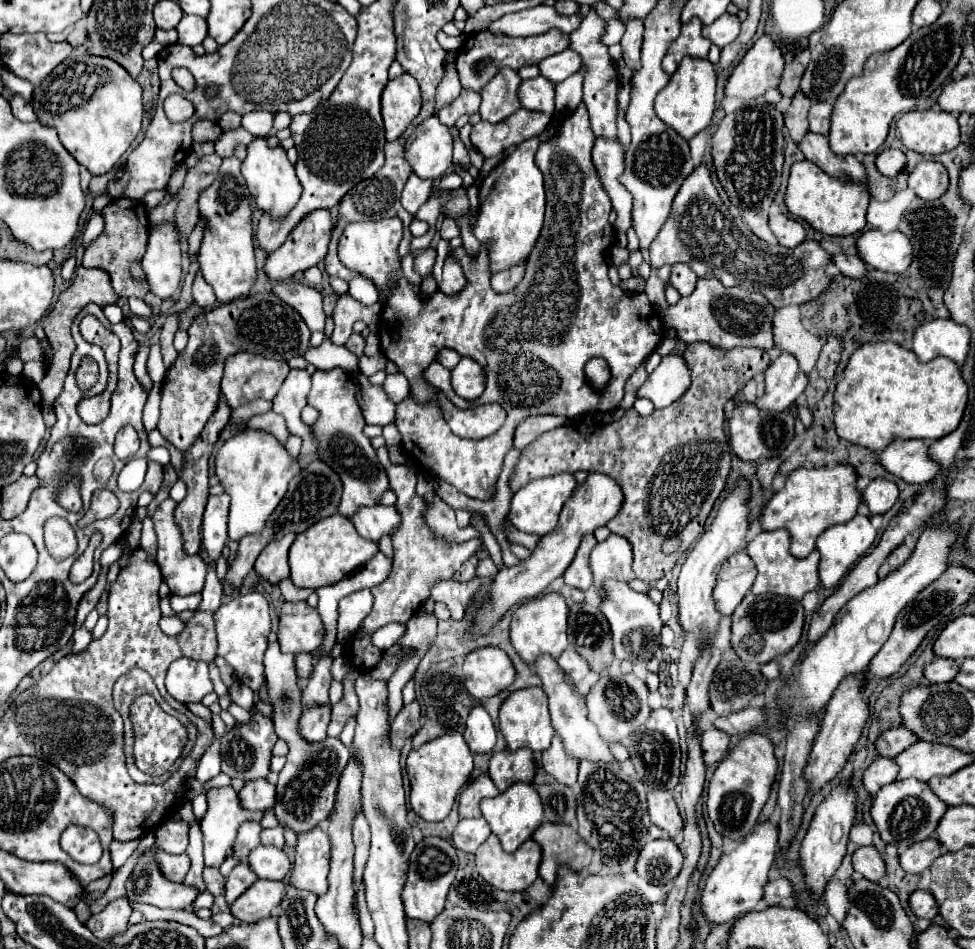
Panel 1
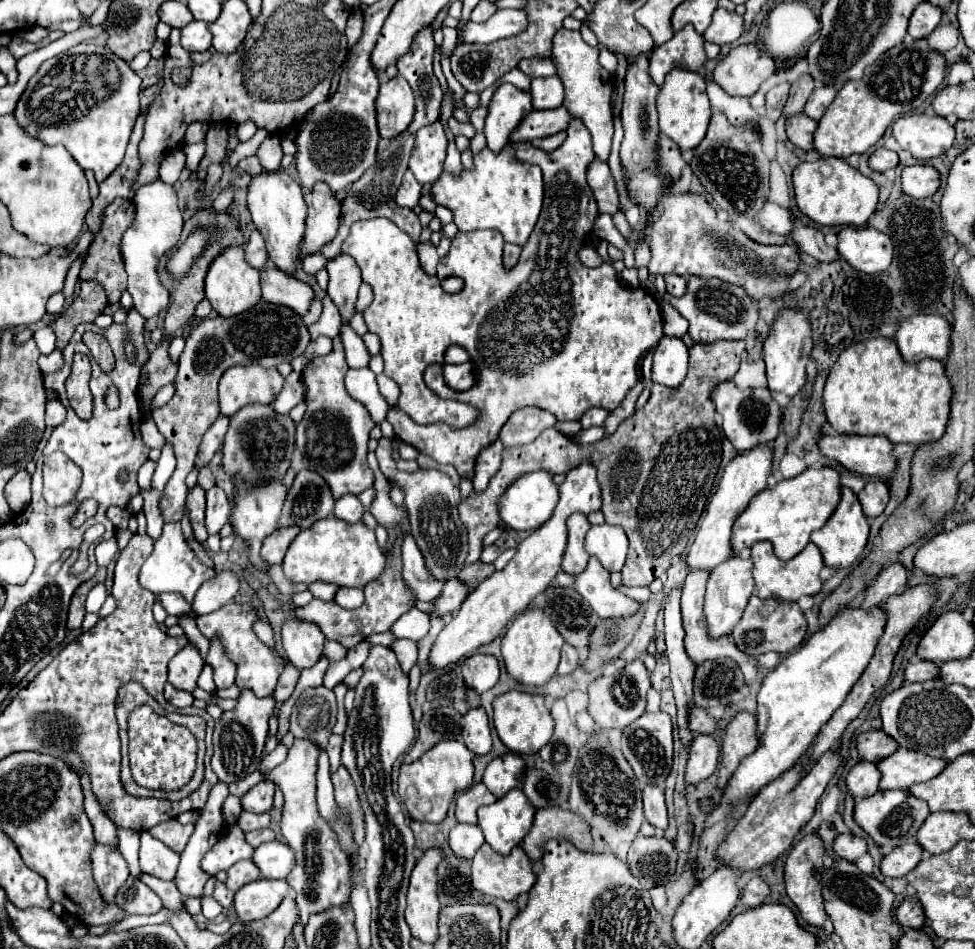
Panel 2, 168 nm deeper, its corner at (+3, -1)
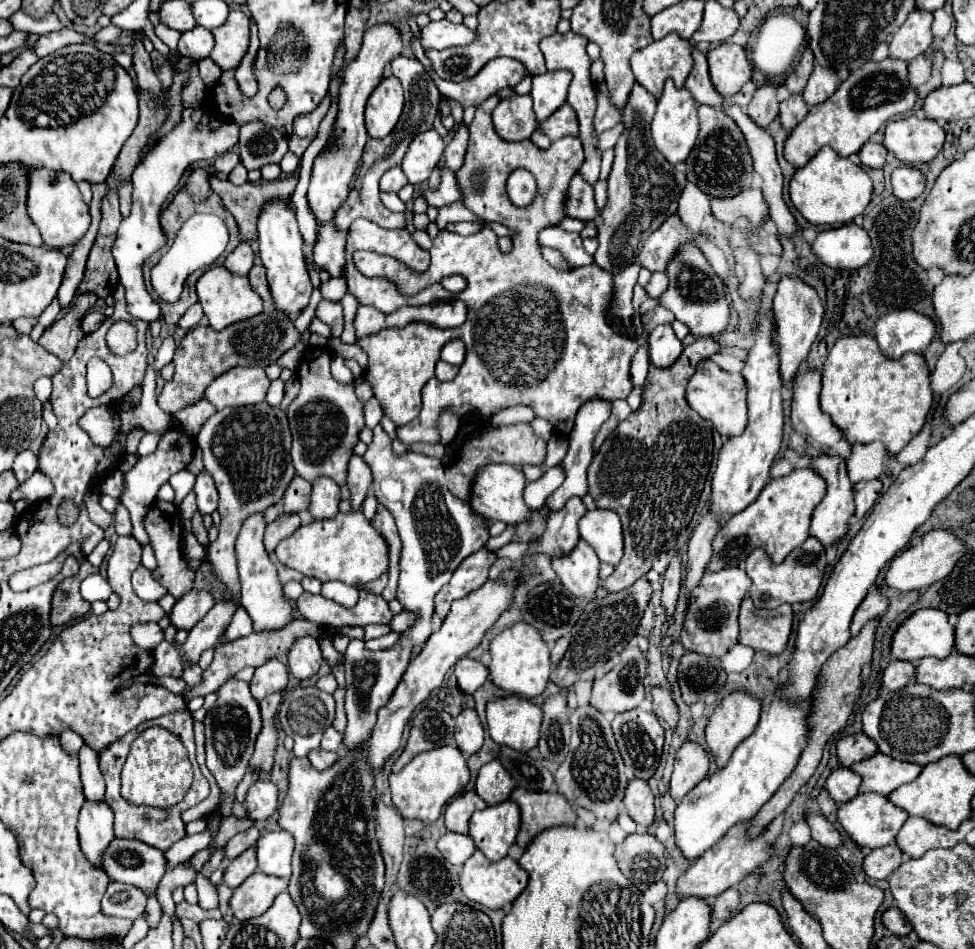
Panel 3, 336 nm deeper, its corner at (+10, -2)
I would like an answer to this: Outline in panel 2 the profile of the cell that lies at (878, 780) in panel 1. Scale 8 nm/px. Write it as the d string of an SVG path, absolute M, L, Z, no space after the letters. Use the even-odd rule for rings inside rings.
M859 761L845 777L845 785L849 789L849 793L855 799L863 799L869 797L873 793L877 793L877 785L879 785L881 775L877 773L877 767L869 761Z

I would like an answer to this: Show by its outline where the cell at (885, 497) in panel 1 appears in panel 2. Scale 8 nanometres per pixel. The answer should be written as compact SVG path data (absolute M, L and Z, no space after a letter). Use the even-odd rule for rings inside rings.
M869 481L859 493L859 501L867 517L877 517L885 511L889 501L889 487L883 481Z

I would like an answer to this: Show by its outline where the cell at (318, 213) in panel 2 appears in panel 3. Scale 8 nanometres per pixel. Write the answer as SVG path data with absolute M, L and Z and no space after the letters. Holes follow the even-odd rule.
M374 24L364 32L362 38L362 48L358 56L348 64L346 74L344 74L344 84L340 86L340 108L336 116L336 140L334 146L328 148L324 156L318 156L314 160L312 176L310 176L310 188L308 188L308 206L314 214L314 218L322 222L330 222L338 210L338 206L346 200L350 192L350 182L354 176L354 170L358 166L358 160L362 156L362 148L368 140L366 128L364 128L364 106L372 90L378 86L382 80L384 66L394 60L402 52L402 34L398 26L394 24Z

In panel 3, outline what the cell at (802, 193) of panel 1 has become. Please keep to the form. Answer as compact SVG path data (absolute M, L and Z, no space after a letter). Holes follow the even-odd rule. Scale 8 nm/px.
M824 146L804 168L798 168L790 180L790 198L796 210L812 224L846 224L862 214L872 196L872 180L864 168L838 156Z

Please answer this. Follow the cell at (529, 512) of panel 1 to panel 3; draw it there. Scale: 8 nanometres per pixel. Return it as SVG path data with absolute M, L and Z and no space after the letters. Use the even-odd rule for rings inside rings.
M510 464L484 466L474 480L470 506L474 508L474 512L478 512L484 518L490 518L494 522L500 520L506 526L518 526L522 522L528 522L532 516L532 508L528 508L524 498L522 498L526 484L528 484L528 480L520 468L514 468Z

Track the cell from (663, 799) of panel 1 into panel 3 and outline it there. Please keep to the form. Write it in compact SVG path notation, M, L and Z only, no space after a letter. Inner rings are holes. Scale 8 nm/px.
M632 778L626 788L624 804L626 804L630 818L636 824L642 824L646 828L654 824L654 794L652 794L648 782Z

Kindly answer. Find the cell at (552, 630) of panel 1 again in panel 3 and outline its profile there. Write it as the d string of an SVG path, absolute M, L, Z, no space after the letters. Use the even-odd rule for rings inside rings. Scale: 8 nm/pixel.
M518 622L504 632L500 632L492 642L490 642L490 654L492 654L492 664L490 664L490 678L496 686L510 694L518 694L524 698L536 698L544 692L552 666L550 666L550 648L534 630L534 626L526 622Z

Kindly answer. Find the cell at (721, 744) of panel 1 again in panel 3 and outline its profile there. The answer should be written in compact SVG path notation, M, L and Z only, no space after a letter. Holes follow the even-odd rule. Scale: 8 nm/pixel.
M686 740L676 752L676 760L674 760L674 772L670 778L672 798L676 802L682 800L702 778L706 778L708 766L710 760L706 750L700 744Z

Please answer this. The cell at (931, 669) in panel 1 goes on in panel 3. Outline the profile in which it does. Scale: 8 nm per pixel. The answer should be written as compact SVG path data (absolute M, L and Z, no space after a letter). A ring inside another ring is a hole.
M892 660L890 666L884 670L882 686L888 690L900 690L902 686L906 686L910 682L914 682L914 664L912 662Z

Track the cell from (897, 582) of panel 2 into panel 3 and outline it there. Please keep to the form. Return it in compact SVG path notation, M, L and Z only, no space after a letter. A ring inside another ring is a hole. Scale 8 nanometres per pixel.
M872 588L868 592L868 596L862 600L862 604L858 606L854 618L852 618L852 626L850 626L850 634L856 636L860 632L860 628L870 620L870 618L876 618L880 614L886 612L890 600L878 590L878 588Z

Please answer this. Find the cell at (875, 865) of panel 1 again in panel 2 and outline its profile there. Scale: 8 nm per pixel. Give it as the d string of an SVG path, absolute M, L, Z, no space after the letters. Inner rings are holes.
M851 833L837 835L833 839L833 851L835 851L835 855L839 855L839 857L843 857L847 861L855 861L857 857L867 853L867 843L863 839L859 839L859 837L851 835Z

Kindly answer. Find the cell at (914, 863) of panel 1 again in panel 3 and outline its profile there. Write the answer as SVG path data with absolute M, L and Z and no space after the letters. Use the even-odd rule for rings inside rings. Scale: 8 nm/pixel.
M896 844L874 848L864 858L864 872L874 880L886 880L902 864L902 850Z

